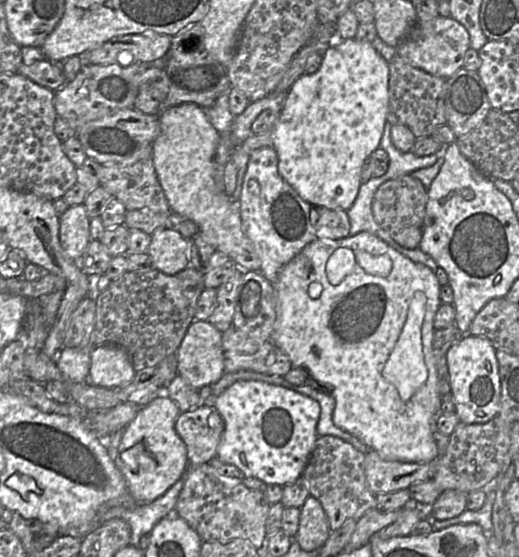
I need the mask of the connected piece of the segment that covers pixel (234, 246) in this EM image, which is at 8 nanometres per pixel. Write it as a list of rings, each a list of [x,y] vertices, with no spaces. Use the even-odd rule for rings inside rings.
[[[195,103],[166,108],[159,115],[159,124],[160,132],[153,144],[153,162],[173,214],[193,221],[203,240],[216,251],[228,255],[239,268],[259,272],[261,260],[243,230],[239,201],[232,201],[231,196],[220,190],[215,181],[215,156],[220,133]]]

